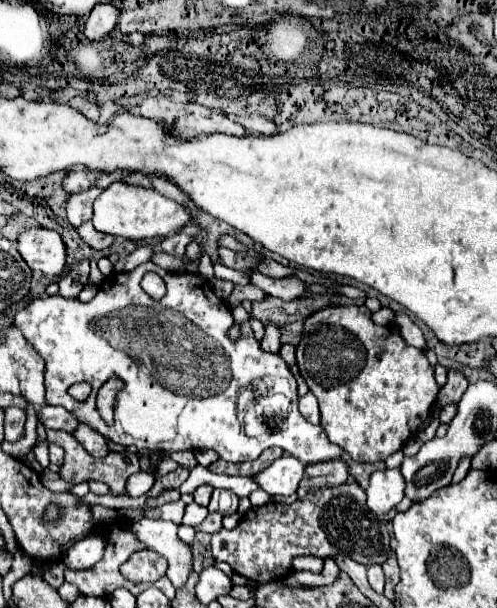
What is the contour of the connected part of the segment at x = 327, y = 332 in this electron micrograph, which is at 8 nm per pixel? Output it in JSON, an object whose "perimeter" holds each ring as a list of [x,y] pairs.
{"perimeter":[[[365,305],[325,307],[309,315],[301,343],[297,345],[297,367],[307,381],[309,391],[319,399],[321,427],[327,437],[359,463],[385,461],[391,453],[399,451],[411,437],[415,437],[439,393],[425,351],[407,345],[395,325],[375,325],[371,321],[371,311]]]}

